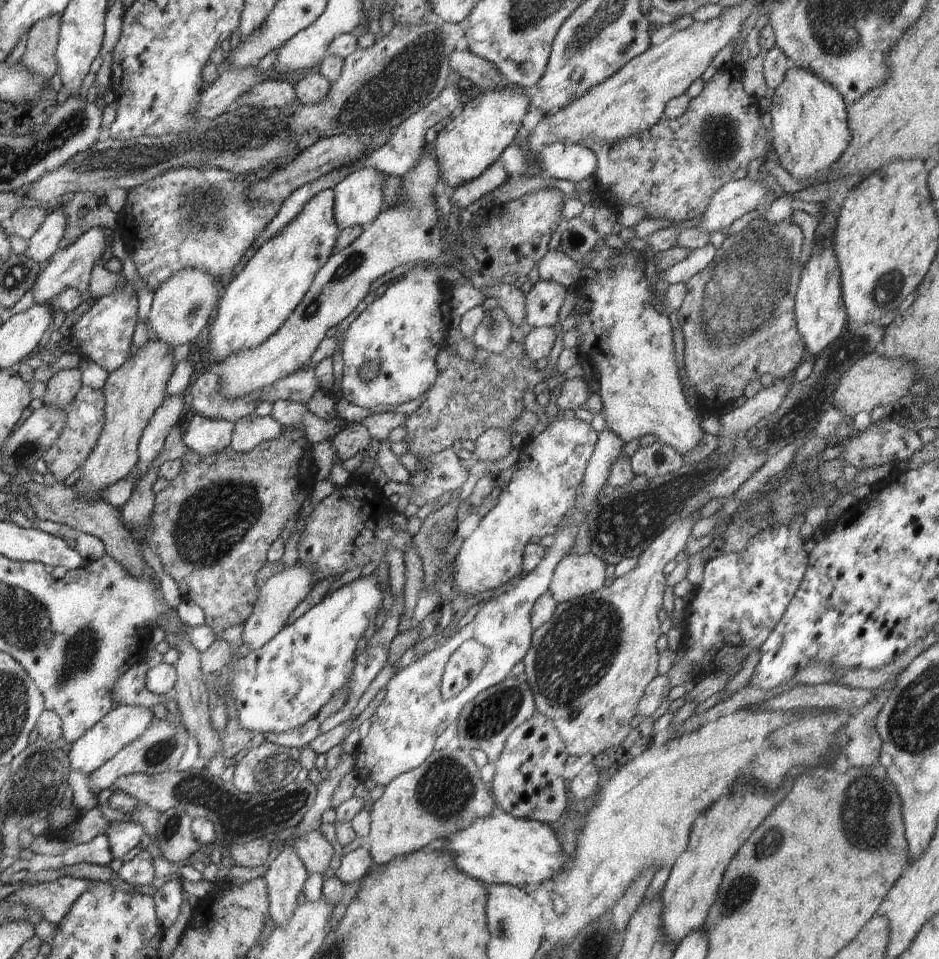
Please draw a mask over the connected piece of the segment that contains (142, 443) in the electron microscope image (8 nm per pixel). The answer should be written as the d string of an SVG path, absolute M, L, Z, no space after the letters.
M184 394L167 395L163 403L155 410L139 440L139 474L137 480L150 468L152 461L163 449L170 429L176 423L184 423L184 414L188 409L184 403Z

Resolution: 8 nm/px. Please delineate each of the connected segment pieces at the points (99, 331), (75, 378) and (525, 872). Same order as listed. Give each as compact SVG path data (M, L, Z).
M125 280L125 285L101 299L95 301L94 305L78 320L72 330L72 339L80 342L79 354L81 358L97 362L106 372L114 372L126 361L132 335L138 318L138 301L136 293L130 282Z
M79 367L59 370L47 382L43 404L66 410L81 389L82 373Z
M507 812L478 819L467 829L451 834L446 839L448 843L444 850L453 854L456 864L465 873L468 872L468 876L497 885L518 887L552 880L562 872L564 862L568 860L562 852L561 841L547 824L517 819Z

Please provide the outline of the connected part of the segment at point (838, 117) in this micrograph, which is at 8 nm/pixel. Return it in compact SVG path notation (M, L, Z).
M790 66L786 71L785 79L782 81L782 84L774 91L774 95L771 97L771 106L768 114L771 116L771 146L777 155L779 164L788 174L790 174L790 176L792 176L792 178L796 178L796 180L818 180L822 174L826 175L828 173L826 170L842 156L842 152L848 148L848 142L850 142L850 130L848 130L848 124L846 124L846 120L848 120L846 112L846 104L842 96L840 96L840 93L836 92L836 89L833 86L820 80L813 72Z

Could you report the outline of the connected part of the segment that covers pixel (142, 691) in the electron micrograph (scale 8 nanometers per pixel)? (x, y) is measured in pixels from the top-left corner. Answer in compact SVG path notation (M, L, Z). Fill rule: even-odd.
M139 662L116 680L111 688L113 702L124 706L146 707L151 709L167 699L174 699L174 689L163 695L150 692L146 686L145 676L148 670L145 662Z

